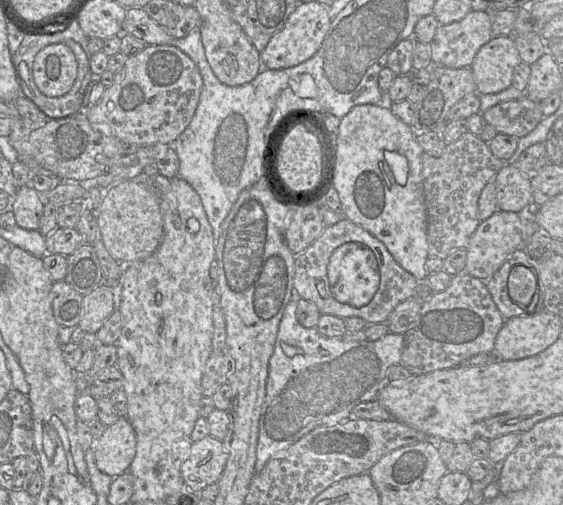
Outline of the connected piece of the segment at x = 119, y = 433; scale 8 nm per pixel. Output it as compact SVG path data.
M125 416L107 426L103 435L93 443L98 469L112 477L129 470L136 454L136 434Z

